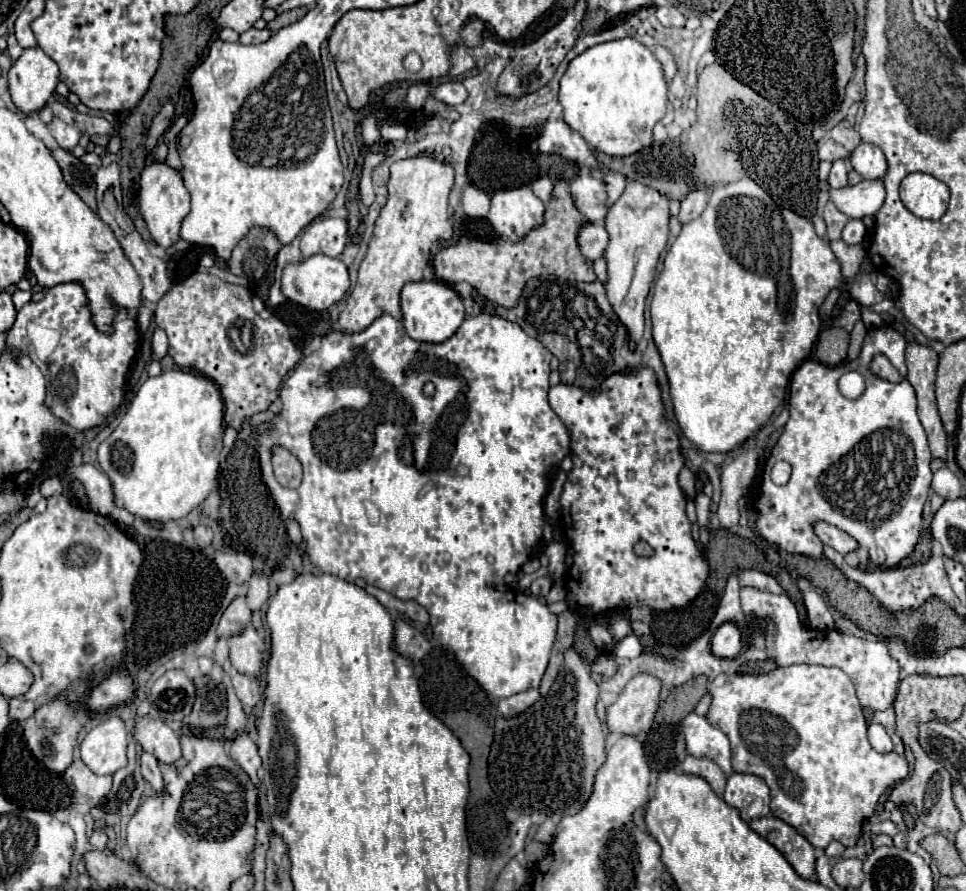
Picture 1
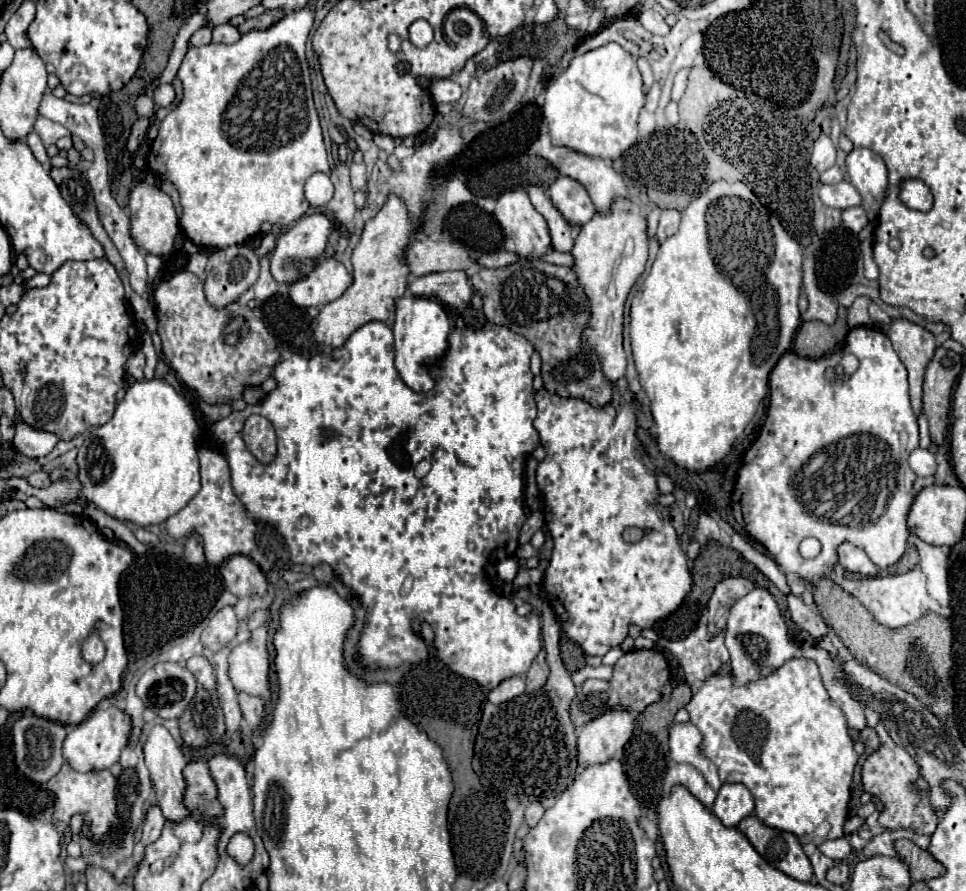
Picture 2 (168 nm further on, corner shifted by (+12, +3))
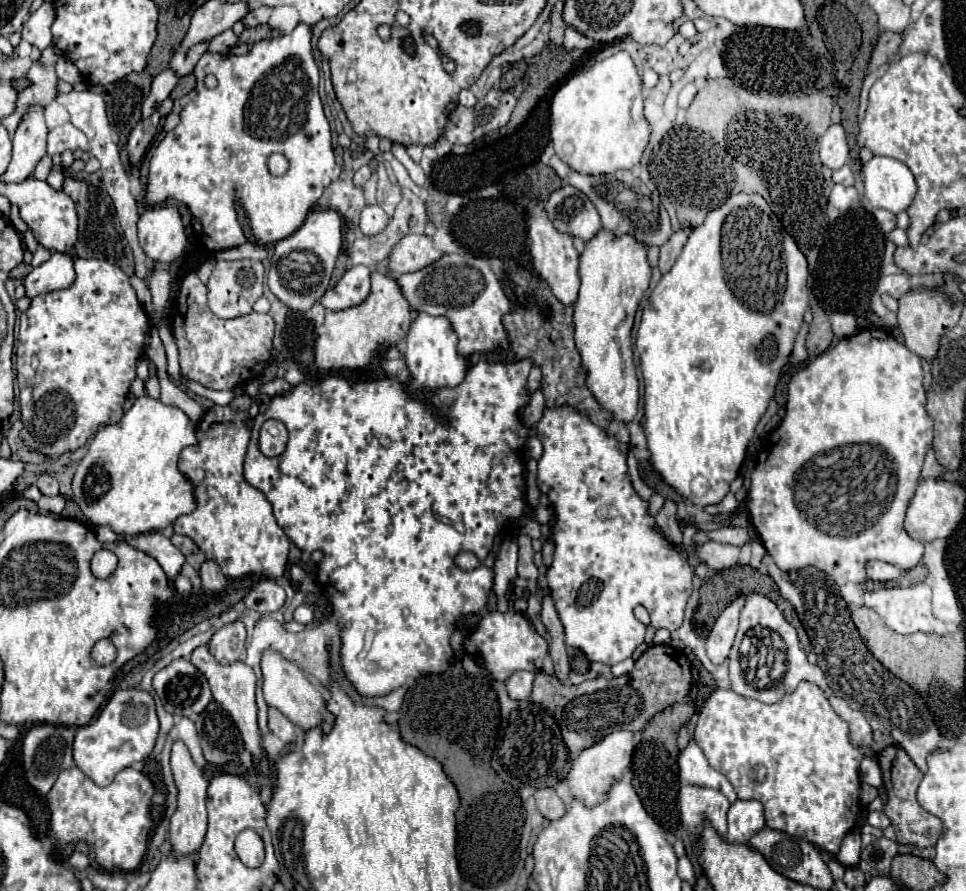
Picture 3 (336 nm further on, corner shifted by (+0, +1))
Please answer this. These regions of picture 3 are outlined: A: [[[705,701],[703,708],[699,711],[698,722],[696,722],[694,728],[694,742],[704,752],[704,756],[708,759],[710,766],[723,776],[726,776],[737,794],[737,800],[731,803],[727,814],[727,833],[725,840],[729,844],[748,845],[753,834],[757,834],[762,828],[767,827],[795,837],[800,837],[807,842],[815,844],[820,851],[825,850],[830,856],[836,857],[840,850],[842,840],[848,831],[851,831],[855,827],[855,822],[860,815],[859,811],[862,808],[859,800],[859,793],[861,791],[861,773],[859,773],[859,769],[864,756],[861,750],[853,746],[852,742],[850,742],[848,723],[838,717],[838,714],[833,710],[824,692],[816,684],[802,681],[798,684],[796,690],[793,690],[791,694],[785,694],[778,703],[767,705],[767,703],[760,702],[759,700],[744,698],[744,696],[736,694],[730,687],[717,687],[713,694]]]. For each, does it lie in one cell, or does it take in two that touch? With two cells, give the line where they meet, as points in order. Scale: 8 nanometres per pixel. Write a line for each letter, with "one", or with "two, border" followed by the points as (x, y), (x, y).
A: two, border (737, 799), (757, 799), (763, 807), (765, 826)

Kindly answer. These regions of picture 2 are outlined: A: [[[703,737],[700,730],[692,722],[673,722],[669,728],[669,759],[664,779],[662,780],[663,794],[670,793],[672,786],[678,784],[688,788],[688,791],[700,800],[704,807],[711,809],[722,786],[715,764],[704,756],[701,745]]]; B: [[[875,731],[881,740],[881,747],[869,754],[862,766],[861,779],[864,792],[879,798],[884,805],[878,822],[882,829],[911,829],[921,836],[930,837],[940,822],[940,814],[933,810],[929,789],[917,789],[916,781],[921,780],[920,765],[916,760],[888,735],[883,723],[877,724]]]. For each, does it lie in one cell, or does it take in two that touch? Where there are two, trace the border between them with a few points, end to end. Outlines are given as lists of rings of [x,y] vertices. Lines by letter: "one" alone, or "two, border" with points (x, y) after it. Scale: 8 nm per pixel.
A: two, border (670, 762), (691, 764), (716, 791)
B: one

